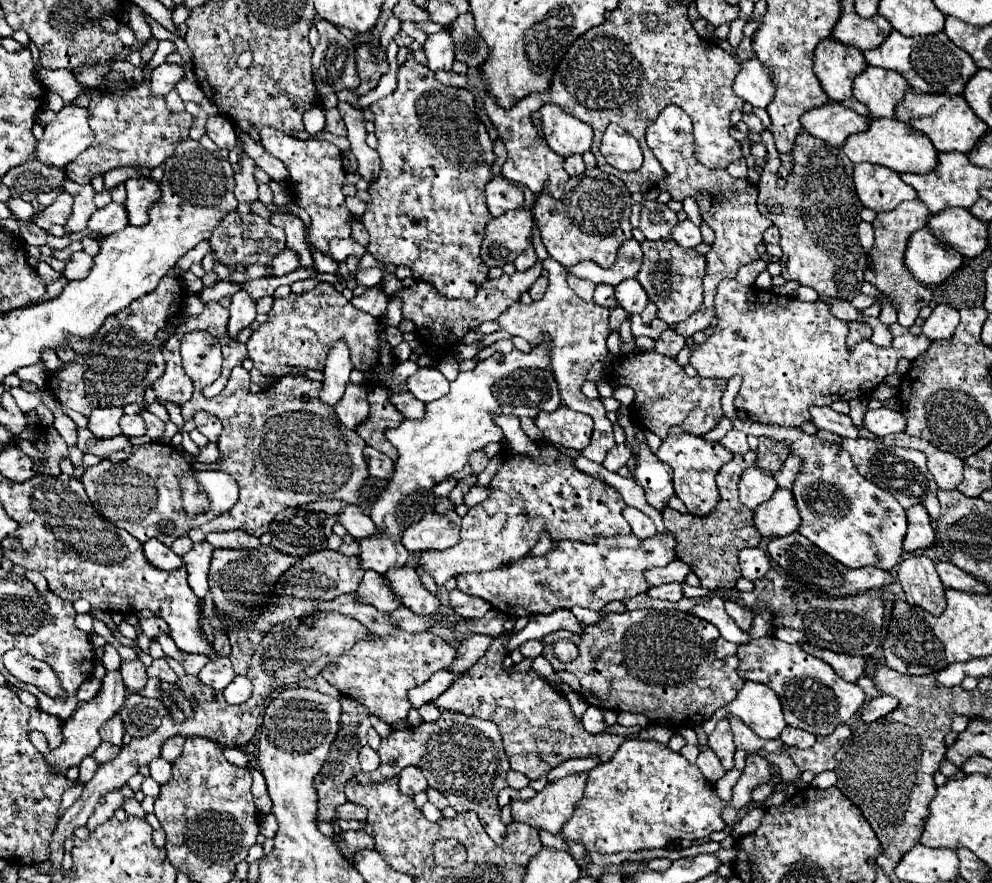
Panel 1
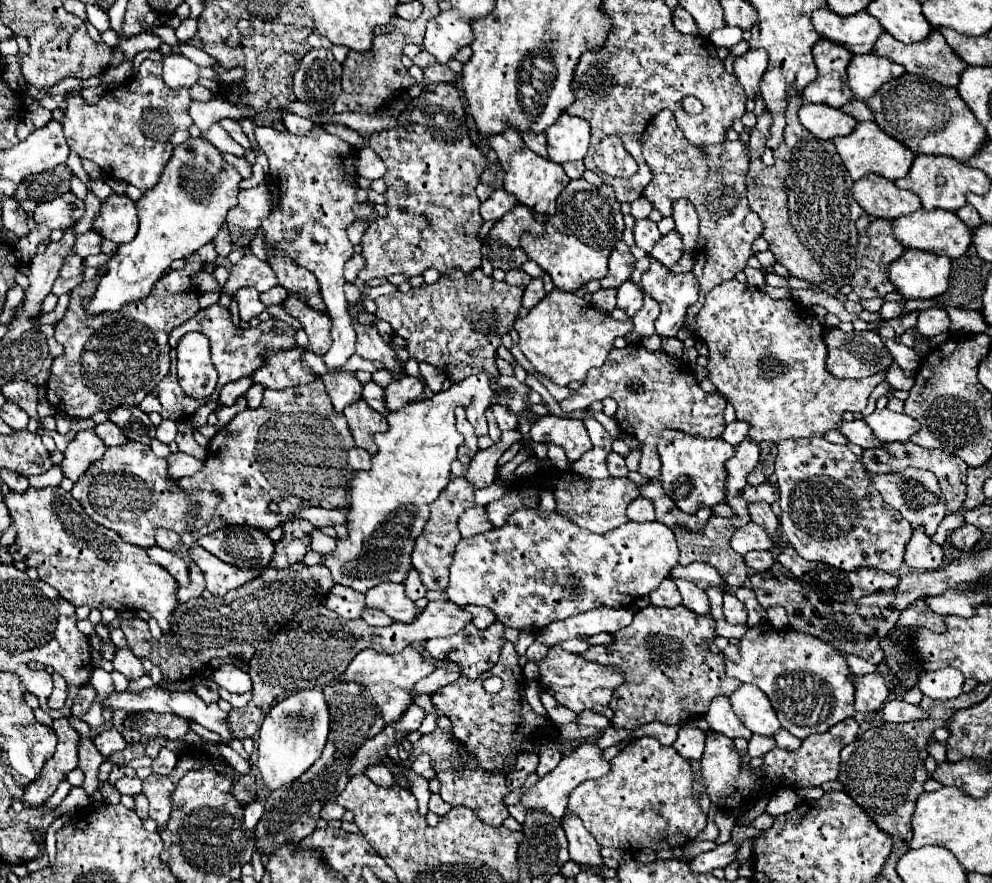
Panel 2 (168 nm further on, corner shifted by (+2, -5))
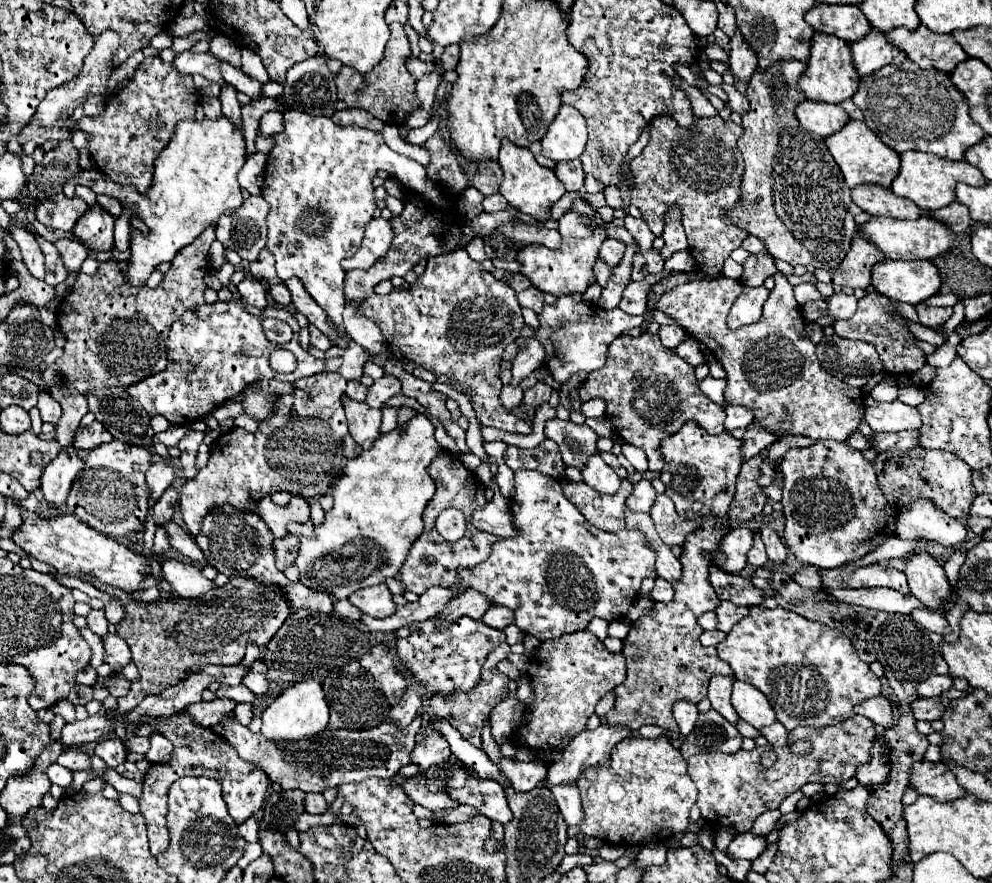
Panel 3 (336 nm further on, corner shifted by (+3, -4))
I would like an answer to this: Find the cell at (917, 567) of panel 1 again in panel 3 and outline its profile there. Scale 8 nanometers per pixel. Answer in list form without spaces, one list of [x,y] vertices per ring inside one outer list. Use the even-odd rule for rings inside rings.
[[[915,610],[911,616],[913,616],[913,620],[915,620],[917,624],[921,624],[923,628],[927,628],[927,630],[931,630],[931,632],[937,632],[937,634],[941,634],[941,636],[945,636],[945,634],[951,632],[951,626],[949,626],[945,614],[941,614],[941,612]]]

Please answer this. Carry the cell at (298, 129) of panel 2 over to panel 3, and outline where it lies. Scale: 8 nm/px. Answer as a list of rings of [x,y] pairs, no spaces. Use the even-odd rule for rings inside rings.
[[[267,112],[259,120],[259,128],[263,136],[273,136],[277,132],[283,132],[283,114],[281,112]]]

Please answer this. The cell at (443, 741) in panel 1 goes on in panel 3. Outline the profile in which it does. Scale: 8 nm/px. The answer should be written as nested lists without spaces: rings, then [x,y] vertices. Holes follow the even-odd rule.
[[[467,778],[463,788],[447,788],[447,794],[453,800],[457,800],[459,804],[467,804],[467,806],[477,808],[489,820],[497,820],[501,824],[507,824],[513,818],[513,814],[507,806],[505,790],[495,780]]]

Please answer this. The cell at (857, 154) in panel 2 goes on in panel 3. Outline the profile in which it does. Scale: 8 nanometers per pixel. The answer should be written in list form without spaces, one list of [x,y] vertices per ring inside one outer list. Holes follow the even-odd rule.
[[[851,120],[849,124],[845,124],[837,134],[831,134],[829,138],[825,138],[825,144],[831,152],[831,156],[835,158],[835,162],[839,164],[845,182],[849,188],[855,188],[859,184],[881,184],[885,188],[891,186],[891,182],[895,180],[895,176],[899,174],[901,168],[901,156],[885,146],[871,130],[865,122],[857,122]]]

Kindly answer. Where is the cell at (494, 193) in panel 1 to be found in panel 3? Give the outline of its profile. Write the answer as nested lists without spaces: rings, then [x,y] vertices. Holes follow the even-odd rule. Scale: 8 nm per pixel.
[[[497,192],[497,194],[493,194],[493,196],[487,196],[485,200],[483,200],[483,210],[485,212],[499,212],[499,210],[505,210],[509,204],[507,204],[507,200]]]

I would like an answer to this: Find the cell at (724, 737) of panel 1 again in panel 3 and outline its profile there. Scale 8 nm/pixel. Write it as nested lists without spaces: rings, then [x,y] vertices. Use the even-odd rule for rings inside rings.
[[[851,716],[849,720],[837,726],[825,728],[795,728],[789,734],[789,742],[807,738],[813,742],[811,754],[793,754],[789,746],[771,748],[777,754],[777,760],[771,768],[761,764],[761,750],[755,748],[751,752],[739,750],[735,754],[723,752],[703,752],[695,754],[687,760],[687,774],[697,784],[699,798],[697,804],[701,808],[701,816],[713,824],[727,828],[733,834],[747,832],[757,816],[767,810],[777,810],[779,804],[801,786],[809,782],[819,784],[841,784],[855,776],[857,764],[869,760],[869,748],[875,738],[875,726],[865,716]]]

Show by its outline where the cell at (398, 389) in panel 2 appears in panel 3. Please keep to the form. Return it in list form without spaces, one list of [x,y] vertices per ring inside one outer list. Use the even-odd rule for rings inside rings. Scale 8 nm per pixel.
[[[383,376],[379,380],[375,380],[375,384],[369,388],[367,394],[367,404],[371,408],[383,408],[385,402],[393,396],[401,394],[401,382],[395,376]]]

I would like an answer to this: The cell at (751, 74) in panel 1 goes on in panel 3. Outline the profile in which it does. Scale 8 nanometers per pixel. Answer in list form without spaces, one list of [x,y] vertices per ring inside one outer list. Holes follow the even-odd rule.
[[[737,30],[735,36],[731,38],[731,54],[729,54],[729,66],[731,72],[735,74],[735,78],[739,78],[741,82],[749,82],[749,78],[753,76],[753,72],[757,70],[757,54],[753,52],[753,48],[743,40],[741,32]]]

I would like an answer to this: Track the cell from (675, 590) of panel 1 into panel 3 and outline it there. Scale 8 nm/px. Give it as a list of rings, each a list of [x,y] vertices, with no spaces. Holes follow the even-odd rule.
[[[657,578],[655,580],[655,588],[651,590],[651,598],[655,600],[655,602],[671,602],[673,600],[673,586],[667,582],[667,580],[661,580],[661,578]]]

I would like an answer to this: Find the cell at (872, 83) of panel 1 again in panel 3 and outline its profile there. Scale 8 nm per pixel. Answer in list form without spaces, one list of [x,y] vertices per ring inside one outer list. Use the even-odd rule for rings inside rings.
[[[871,30],[871,36],[865,36],[863,40],[851,44],[851,58],[857,74],[869,76],[887,64],[901,64],[907,56],[901,50],[893,48],[885,40],[885,34]]]

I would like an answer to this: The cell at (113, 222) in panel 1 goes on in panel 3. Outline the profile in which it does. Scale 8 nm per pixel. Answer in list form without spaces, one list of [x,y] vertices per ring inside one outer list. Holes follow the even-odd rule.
[[[57,240],[55,246],[61,252],[63,262],[65,262],[65,266],[67,266],[69,272],[79,270],[79,266],[83,264],[83,260],[87,258],[85,246],[81,242],[77,242],[77,240]]]

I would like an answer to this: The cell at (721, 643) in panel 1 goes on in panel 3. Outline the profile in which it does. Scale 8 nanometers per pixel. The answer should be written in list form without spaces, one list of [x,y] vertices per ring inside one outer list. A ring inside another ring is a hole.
[[[713,630],[713,632],[703,632],[701,634],[701,644],[703,646],[717,646],[719,642],[725,640],[727,634],[723,634],[721,630]]]

